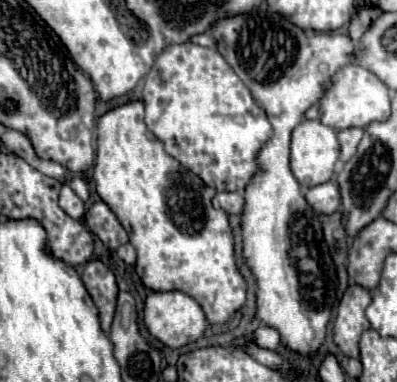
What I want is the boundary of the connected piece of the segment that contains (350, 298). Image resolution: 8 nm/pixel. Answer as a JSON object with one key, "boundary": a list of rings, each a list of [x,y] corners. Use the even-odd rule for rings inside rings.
{"boundary":[[[350,286],[338,306],[336,324],[334,324],[334,342],[342,350],[342,354],[358,358],[358,340],[364,330],[370,328],[370,322],[364,316],[366,306],[370,304],[370,294],[362,286]]]}

